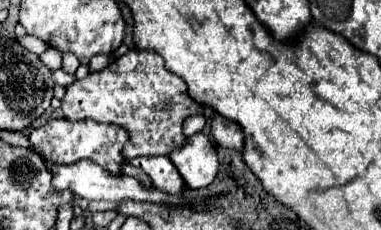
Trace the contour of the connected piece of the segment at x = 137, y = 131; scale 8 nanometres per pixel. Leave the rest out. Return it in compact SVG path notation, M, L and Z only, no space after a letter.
M131 48L107 68L89 72L83 80L69 84L61 100L61 110L67 120L95 120L125 128L131 142L125 158L133 160L137 156L169 156L177 150L185 142L183 120L201 114L203 106L189 96L187 84L165 68L161 54Z

